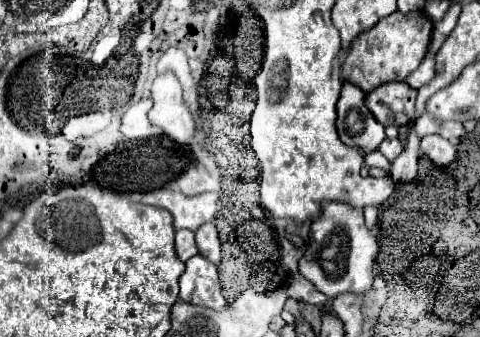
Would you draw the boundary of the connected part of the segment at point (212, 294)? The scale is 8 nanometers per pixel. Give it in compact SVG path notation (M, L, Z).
M195 255L187 261L185 273L179 277L179 297L185 303L203 305L211 309L221 309L227 301L221 293L217 267L205 261L201 255Z

